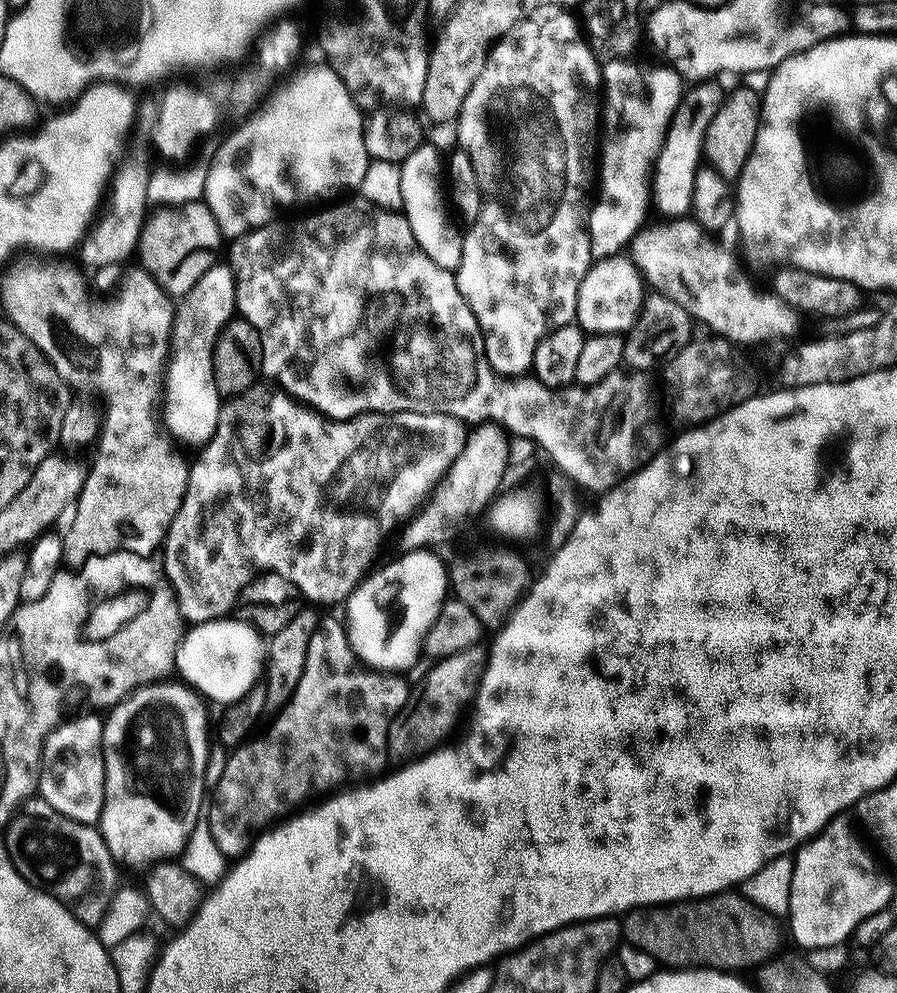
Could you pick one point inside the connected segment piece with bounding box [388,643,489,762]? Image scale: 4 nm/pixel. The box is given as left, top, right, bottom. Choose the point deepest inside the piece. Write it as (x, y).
(451, 684)

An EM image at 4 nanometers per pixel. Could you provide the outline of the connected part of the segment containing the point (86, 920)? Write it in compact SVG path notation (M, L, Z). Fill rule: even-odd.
M33 798L20 807L3 832L2 842L18 874L62 902L78 922L95 929L118 891L118 870L99 827L74 822L58 814L50 802Z

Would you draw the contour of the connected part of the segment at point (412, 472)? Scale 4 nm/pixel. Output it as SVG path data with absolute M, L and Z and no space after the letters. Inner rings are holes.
M239 394L225 399L220 405L220 417L214 434L208 439L207 444L199 449L200 457L194 462L191 461L188 469L188 485L184 491L180 509L174 514L171 524L168 525L162 545L163 575L166 577L172 591L175 592L176 600L180 603L181 616L189 625L205 624L211 620L227 617L235 609L236 599L240 597L244 587L262 572L273 572L274 574L282 574L282 578L290 578L290 582L294 582L294 586L298 586L301 597L313 605L321 606L320 604L336 604L339 600L340 603L347 601L349 594L353 592L357 584L368 575L370 569L377 563L377 561L375 562L376 555L379 554L384 539L399 524L401 526L407 525L424 507L425 500L432 495L432 491L436 489L437 484L447 475L454 461L464 453L464 447L468 441L469 429L466 427L465 421L446 414L361 412L359 416L351 416L348 420L329 420L325 413L311 406L305 406L287 394L279 395L268 396L265 400L255 400L252 394ZM344 456L346 456L346 460L352 460L350 466L366 468L368 474L362 474L366 478L360 476L356 480L358 480L360 490L368 488L368 492L370 492L370 488L372 488L372 492L374 492L374 486L376 486L376 498L374 498L374 494L368 494L366 496L368 500L360 500L360 502L364 502L364 506L360 510L348 510L346 514L342 512L342 516L340 514L330 516L328 512L318 510L316 498L318 498L320 482L324 482L324 478L338 466L338 462L342 462Z

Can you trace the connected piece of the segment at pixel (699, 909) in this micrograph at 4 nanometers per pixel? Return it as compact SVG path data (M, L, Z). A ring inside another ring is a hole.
M729 890L727 892L718 892L714 896L702 896L690 900L673 902L671 904L657 904L647 908L633 908L631 912L623 917L622 936L627 943L638 946L642 950L646 950L648 954L653 956L656 961L664 966L675 966L680 970L688 970L693 966L703 966L708 970L740 970L736 968L749 968L749 970L752 970L763 964L765 960L771 960L773 956L781 951L780 943L783 942L784 936L780 933L780 924L776 920L779 919L777 919L773 913L767 912L764 908L760 908L754 902L750 902L739 891Z

